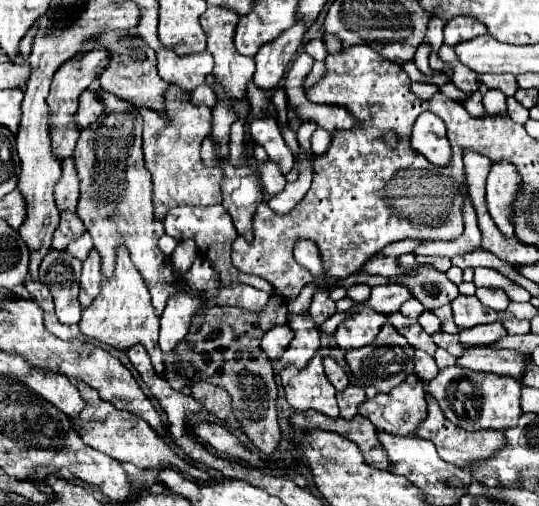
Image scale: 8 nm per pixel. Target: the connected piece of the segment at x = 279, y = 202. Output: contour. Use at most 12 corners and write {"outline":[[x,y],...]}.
{"outline":[[300,150],[300,176],[268,206],[278,214],[290,212],[312,182],[312,168]]}

